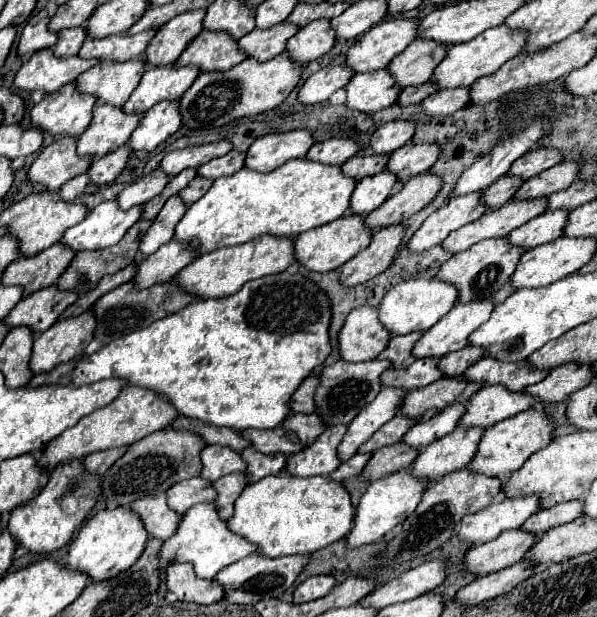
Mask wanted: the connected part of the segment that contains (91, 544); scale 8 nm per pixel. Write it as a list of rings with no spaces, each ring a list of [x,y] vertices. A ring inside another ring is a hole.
[[[113,507],[113,509],[101,509],[97,511],[89,521],[83,523],[79,529],[75,541],[69,547],[69,557],[65,565],[69,569],[79,569],[89,573],[91,581],[105,581],[113,579],[121,571],[127,571],[137,557],[143,553],[145,543],[147,543],[147,529],[141,521],[141,517],[129,509],[129,507]]]

